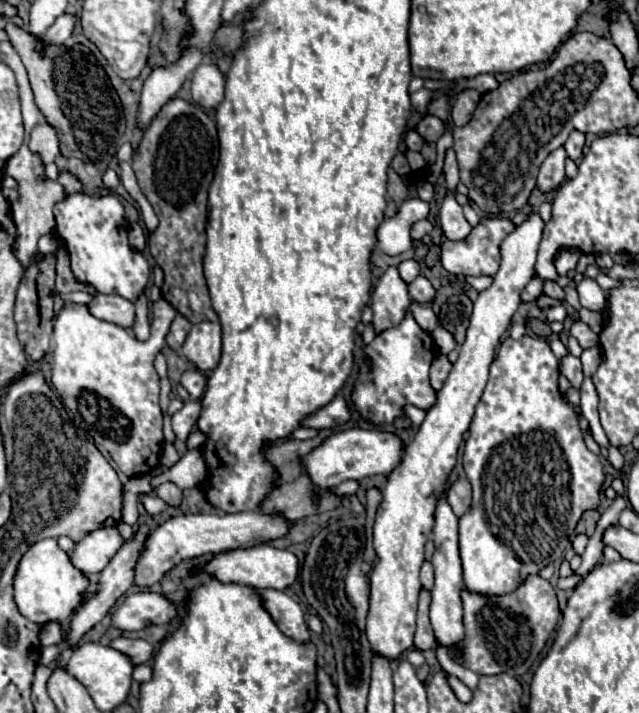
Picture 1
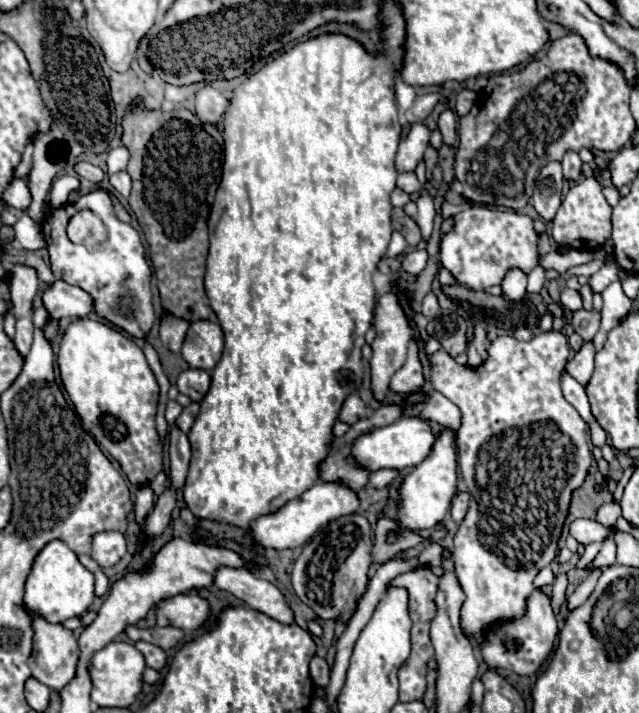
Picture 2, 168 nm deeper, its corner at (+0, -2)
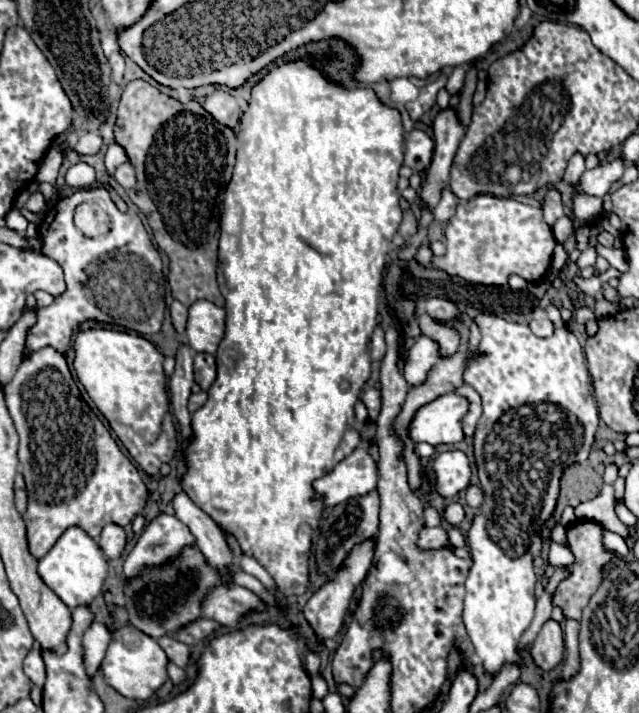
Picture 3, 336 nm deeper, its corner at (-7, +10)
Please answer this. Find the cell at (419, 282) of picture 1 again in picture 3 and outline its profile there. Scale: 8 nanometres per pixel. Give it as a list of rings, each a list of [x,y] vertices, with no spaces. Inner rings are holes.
[[[428,298],[424,310],[438,322],[454,322],[454,318],[458,314],[456,304],[452,304],[450,300],[444,300],[444,298]]]

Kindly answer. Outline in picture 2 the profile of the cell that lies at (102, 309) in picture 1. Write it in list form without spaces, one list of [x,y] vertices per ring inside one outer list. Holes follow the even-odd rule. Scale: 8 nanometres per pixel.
[[[55,280],[51,286],[47,286],[41,298],[43,298],[45,310],[55,320],[67,318],[67,316],[73,316],[73,318],[89,316],[93,306],[93,300],[87,292],[63,280]]]

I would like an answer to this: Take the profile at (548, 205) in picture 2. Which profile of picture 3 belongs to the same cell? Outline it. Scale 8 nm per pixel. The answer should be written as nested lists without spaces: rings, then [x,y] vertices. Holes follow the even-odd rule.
[[[548,188],[544,202],[542,202],[542,210],[544,210],[544,220],[552,226],[558,218],[564,216],[564,206],[562,206],[562,198],[560,192],[556,188]]]

